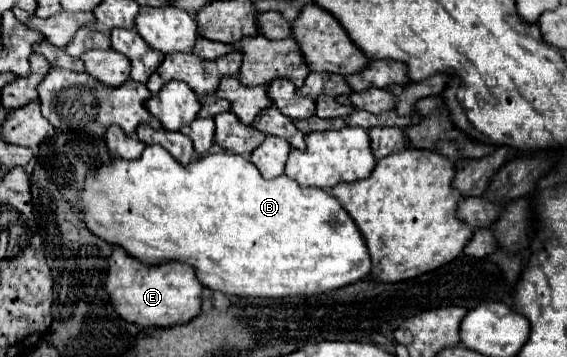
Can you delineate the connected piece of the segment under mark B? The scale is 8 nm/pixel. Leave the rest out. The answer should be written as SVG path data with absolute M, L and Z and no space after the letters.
M149 145L149 147L145 147L145 151L141 153L139 159L133 159L133 161L113 159L111 163L101 165L95 173L89 173L85 179L85 187L79 191L77 209L83 215L85 227L95 237L103 239L105 243L123 247L127 255L139 259L145 265L161 265L167 261L187 263L189 267L193 267L193 271L203 287L209 287L211 291L221 291L227 295L229 293L241 295L241 297L287 297L287 295L297 295L297 293L313 295L313 293L325 293L325 291L339 289L343 285L349 285L349 283L365 277L367 271L371 271L371 259L369 259L367 245L365 245L359 229L355 227L353 219L349 217L349 213L337 203L337 199L333 199L333 195L329 195L327 191L323 191L319 187L299 187L287 175L279 175L279 177L267 181L261 177L259 169L247 157L231 153L231 151L209 153L201 159L191 161L189 165L179 165L179 161L175 161L171 157L171 153L167 153L163 147Z

